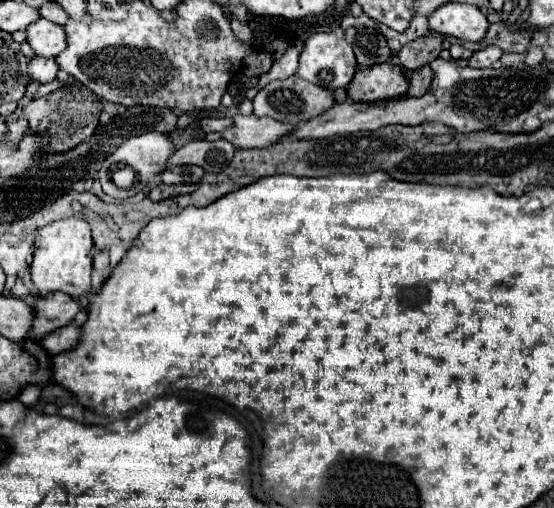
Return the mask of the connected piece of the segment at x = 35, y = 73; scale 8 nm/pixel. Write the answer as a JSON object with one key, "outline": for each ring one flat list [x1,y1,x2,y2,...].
{"outline":[[34,57,34,59,30,59,30,63,28,63,28,77,30,77,30,81,40,83,40,85,46,85,46,83,54,81,56,71,58,71,58,65,56,65,54,59]]}

